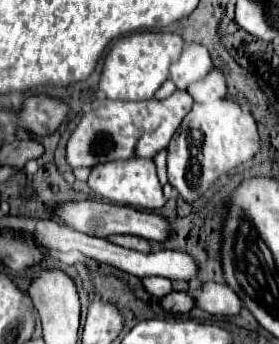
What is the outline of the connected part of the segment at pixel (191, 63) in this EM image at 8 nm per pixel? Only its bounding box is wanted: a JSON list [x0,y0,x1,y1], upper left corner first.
[170,43,212,89]

